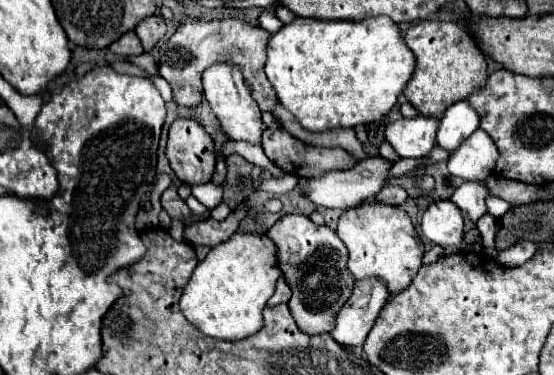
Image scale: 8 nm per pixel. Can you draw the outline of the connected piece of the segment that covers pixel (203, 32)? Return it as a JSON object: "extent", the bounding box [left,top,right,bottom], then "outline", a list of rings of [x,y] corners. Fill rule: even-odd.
{"extent":[159,18,275,110],"outline":[[[185,18],[175,34],[161,46],[159,50],[159,76],[165,78],[173,90],[173,100],[179,106],[197,106],[201,102],[201,74],[211,62],[219,62],[219,58],[227,58],[227,62],[235,62],[241,66],[247,86],[253,92],[261,110],[271,110],[275,104],[275,90],[269,84],[263,66],[265,66],[265,50],[269,32],[263,28],[249,26],[241,20],[225,18],[225,20],[191,20]]]}

